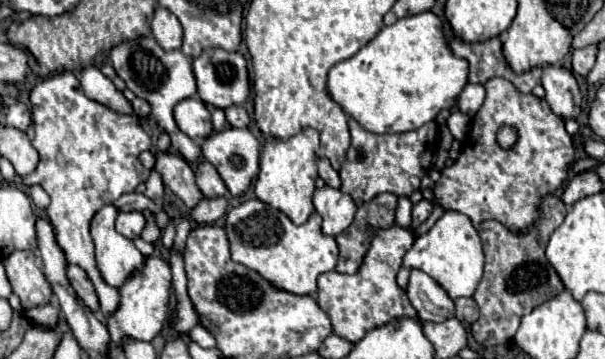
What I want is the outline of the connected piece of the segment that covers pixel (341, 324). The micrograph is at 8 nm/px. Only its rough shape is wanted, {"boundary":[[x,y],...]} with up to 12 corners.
{"boundary":[[421,227],[373,231],[355,275],[317,279],[317,303],[351,343],[415,317],[395,275]]}

